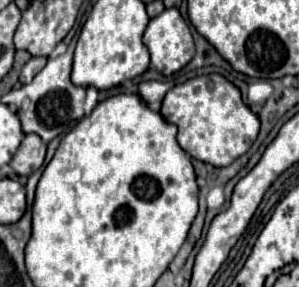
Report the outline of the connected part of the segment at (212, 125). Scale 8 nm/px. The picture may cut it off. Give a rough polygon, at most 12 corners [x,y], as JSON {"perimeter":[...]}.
{"perimeter":[[220,73],[172,87],[160,113],[190,157],[226,167],[258,115]]}

